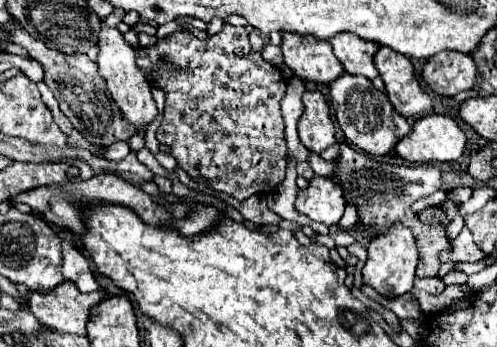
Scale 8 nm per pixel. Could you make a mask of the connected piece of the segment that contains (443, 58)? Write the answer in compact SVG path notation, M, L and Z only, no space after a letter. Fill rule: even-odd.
M441 52L427 60L423 68L423 80L441 96L455 96L473 88L477 78L477 66L469 54Z

